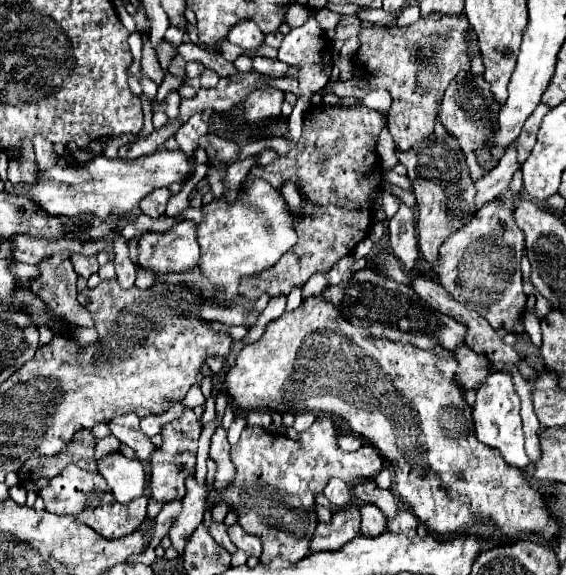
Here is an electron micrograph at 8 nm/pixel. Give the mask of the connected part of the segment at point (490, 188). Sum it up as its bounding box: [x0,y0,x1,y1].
[475,142,521,208]

